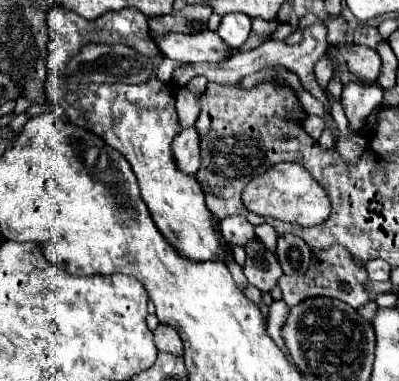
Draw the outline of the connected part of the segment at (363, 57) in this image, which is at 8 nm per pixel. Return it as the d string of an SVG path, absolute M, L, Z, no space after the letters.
M338 43L328 45L326 57L334 63L334 73L352 73L354 77L364 77L370 81L378 79L382 61L378 53L366 45L352 45L352 43Z

